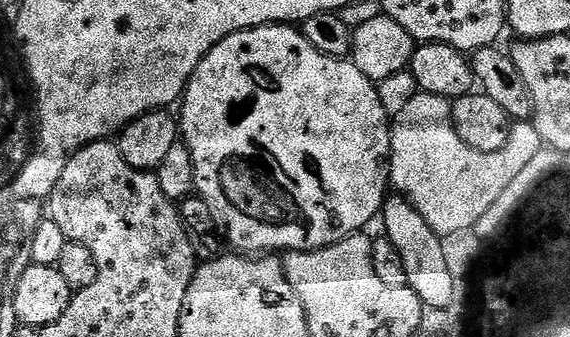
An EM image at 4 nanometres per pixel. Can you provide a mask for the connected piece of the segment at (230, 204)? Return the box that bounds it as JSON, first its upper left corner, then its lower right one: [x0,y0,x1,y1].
[178,24,392,254]

